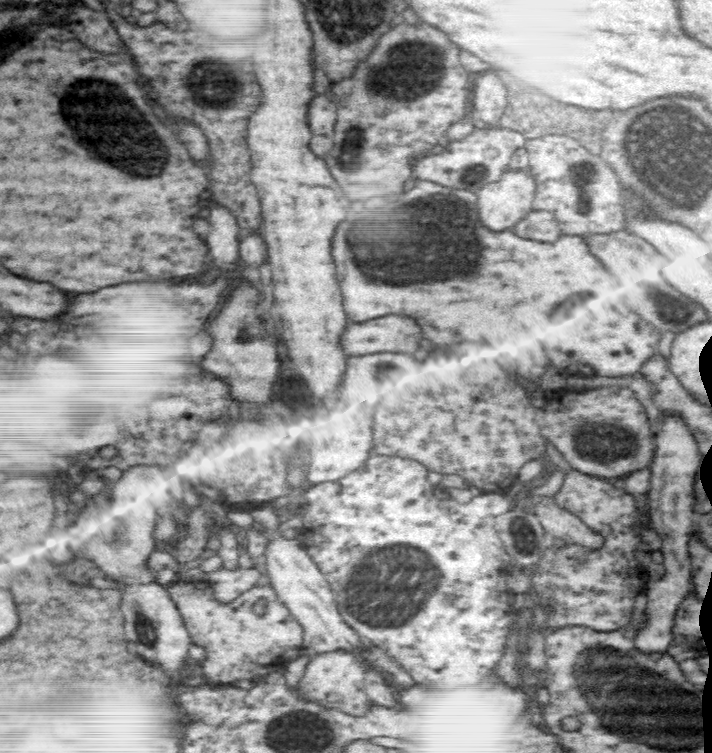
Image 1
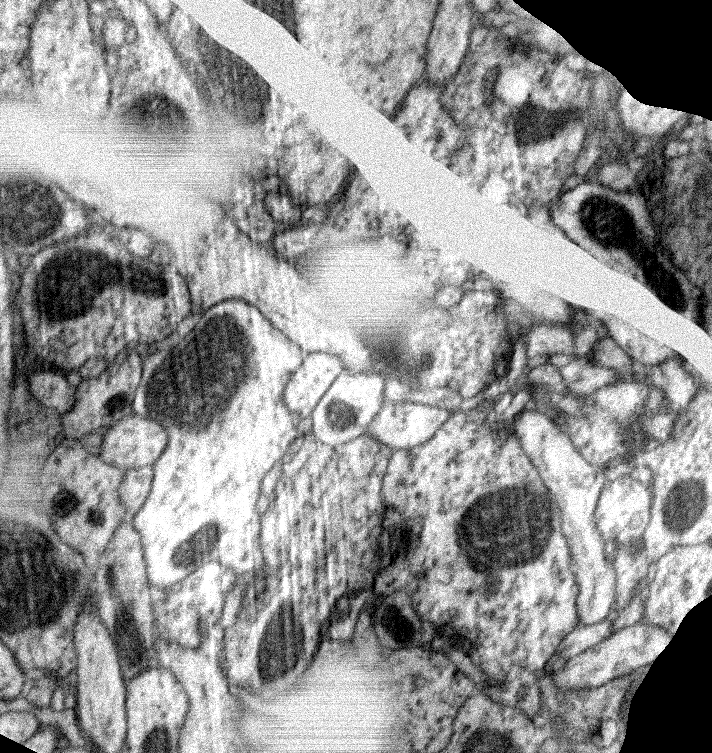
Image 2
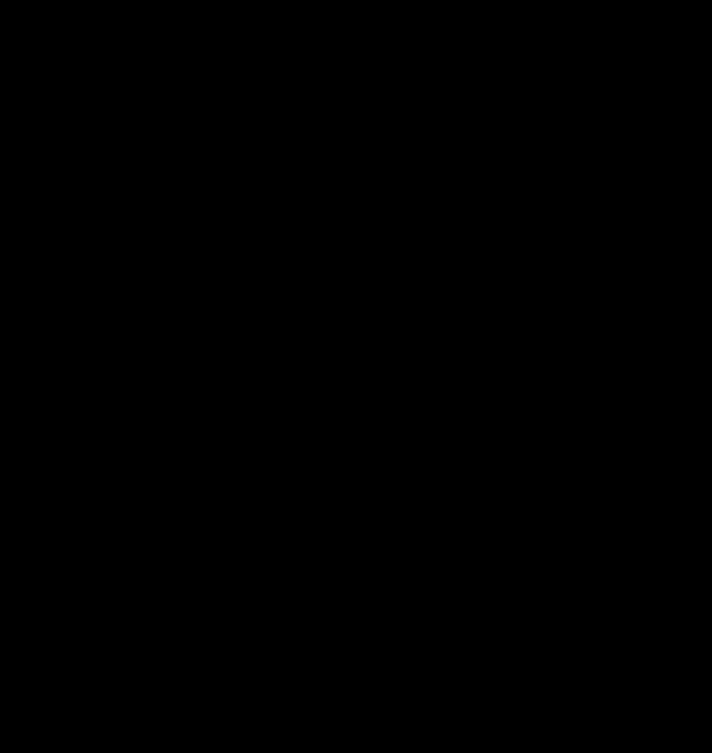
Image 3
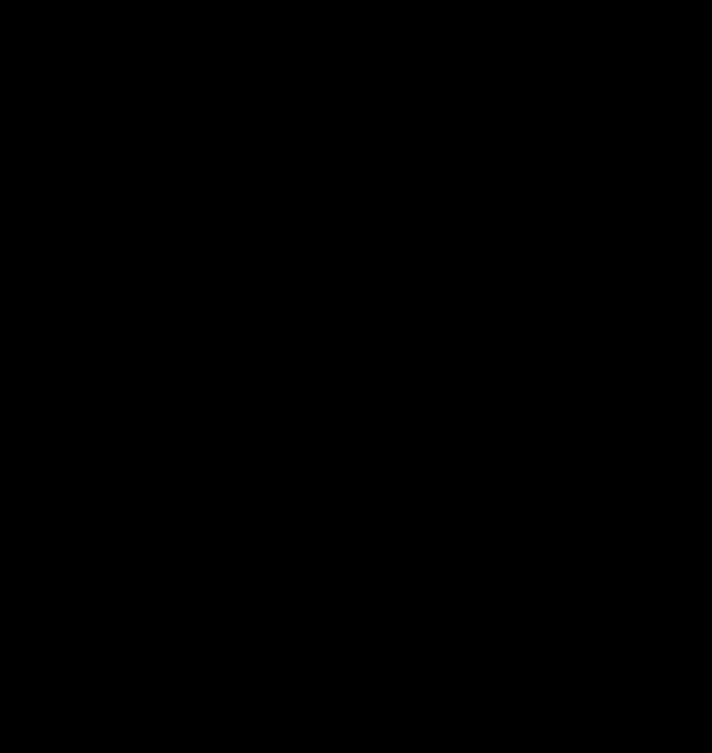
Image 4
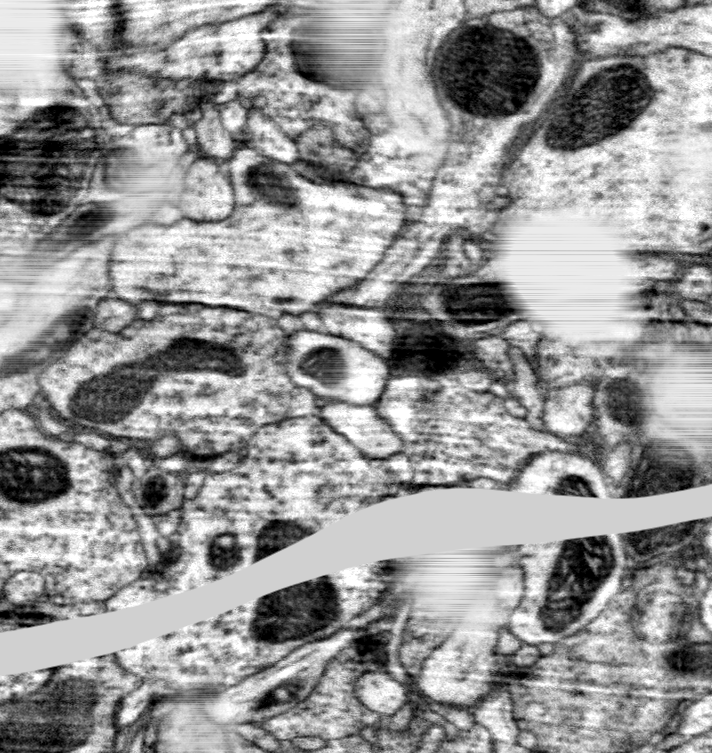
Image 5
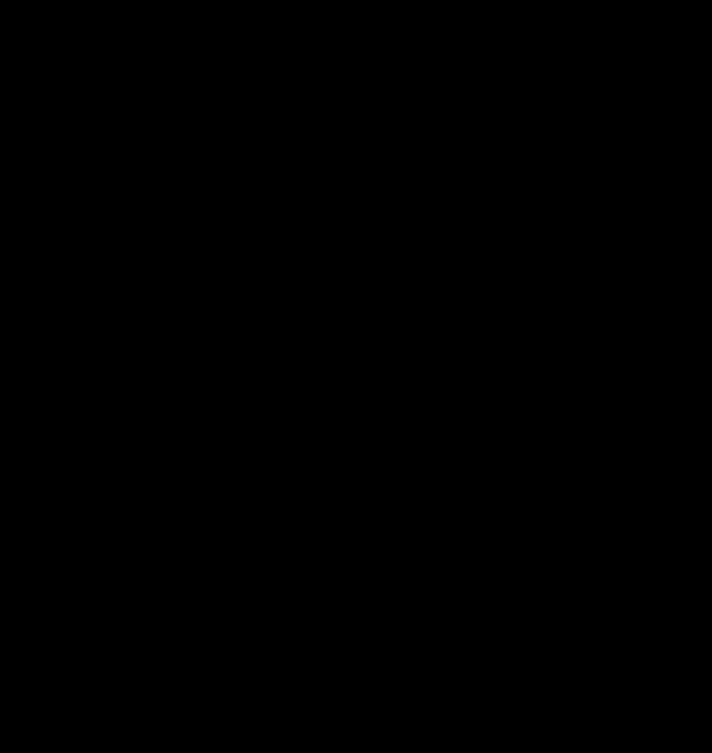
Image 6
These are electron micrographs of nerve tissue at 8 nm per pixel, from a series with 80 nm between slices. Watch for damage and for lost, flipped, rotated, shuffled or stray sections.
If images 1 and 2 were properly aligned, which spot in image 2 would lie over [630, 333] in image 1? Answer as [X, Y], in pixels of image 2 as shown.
[174, 627]

